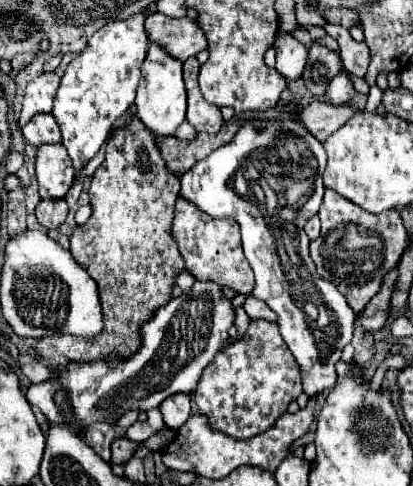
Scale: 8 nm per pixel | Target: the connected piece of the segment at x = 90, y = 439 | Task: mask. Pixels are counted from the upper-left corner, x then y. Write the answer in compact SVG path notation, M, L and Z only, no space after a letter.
M126 411L122 419L118 419L116 425L108 425L108 423L94 423L92 427L86 429L84 433L84 441L98 453L102 455L106 461L110 461L110 443L116 437L122 437L126 433L126 429L138 419L140 411Z

